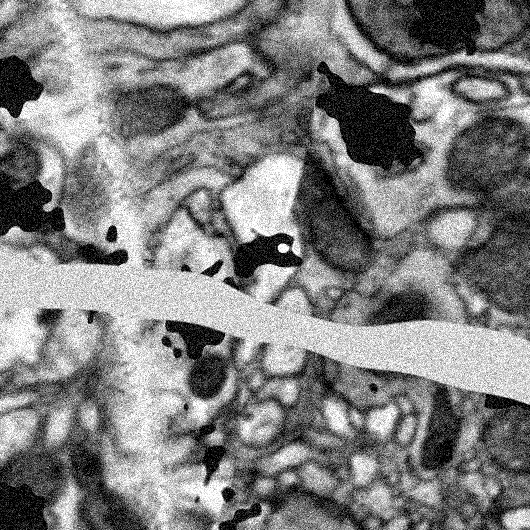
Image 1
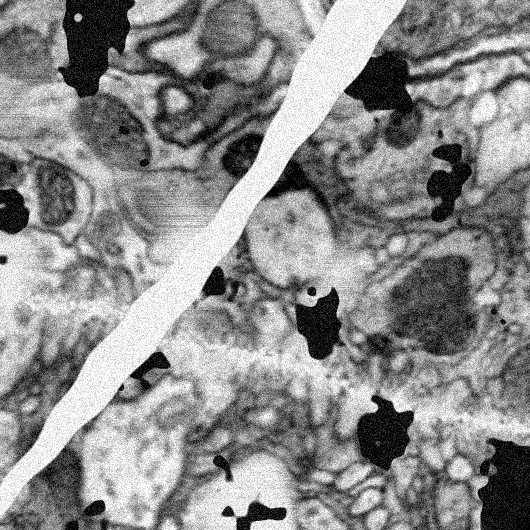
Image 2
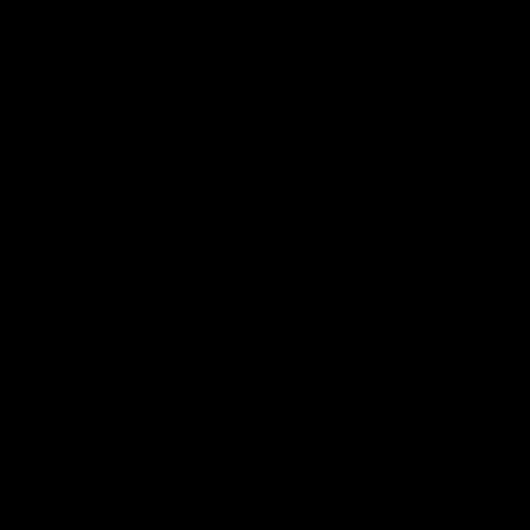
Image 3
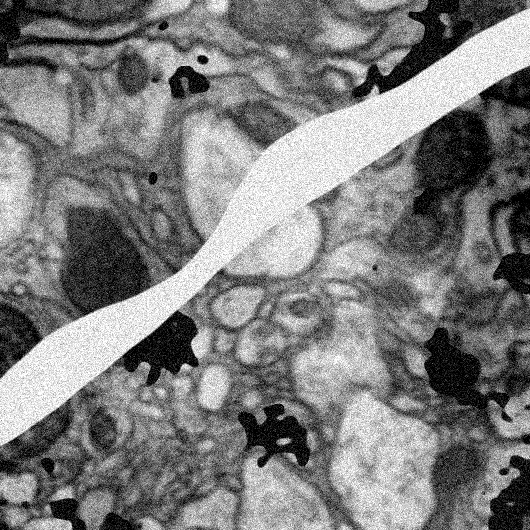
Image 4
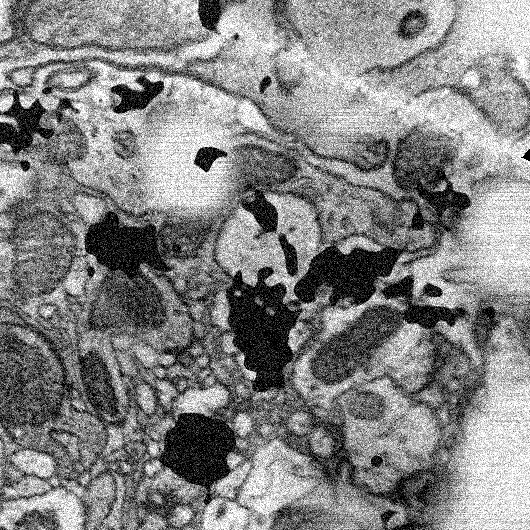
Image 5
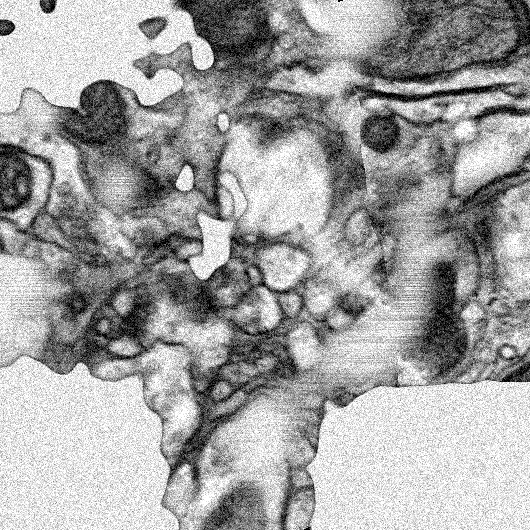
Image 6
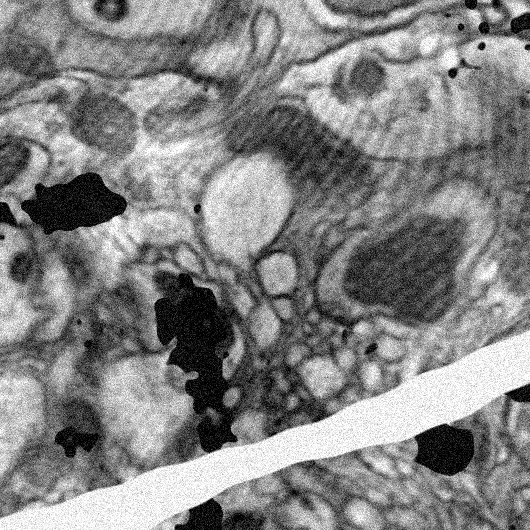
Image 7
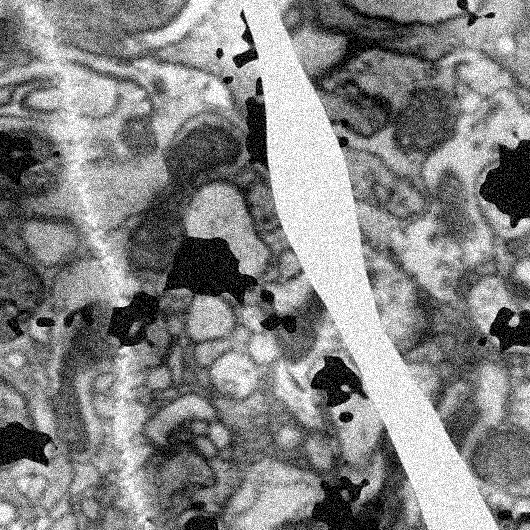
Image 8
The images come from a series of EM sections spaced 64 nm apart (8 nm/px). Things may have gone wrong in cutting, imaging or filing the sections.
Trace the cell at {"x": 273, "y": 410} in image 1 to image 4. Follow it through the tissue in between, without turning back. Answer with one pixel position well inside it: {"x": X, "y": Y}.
{"x": 258, "y": 343}

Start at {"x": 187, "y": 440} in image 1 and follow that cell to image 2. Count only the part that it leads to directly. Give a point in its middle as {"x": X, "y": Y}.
{"x": 203, "y": 465}

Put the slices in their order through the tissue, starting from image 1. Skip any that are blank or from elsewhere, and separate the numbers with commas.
1, 8, 5, 7, 2, 6, 4

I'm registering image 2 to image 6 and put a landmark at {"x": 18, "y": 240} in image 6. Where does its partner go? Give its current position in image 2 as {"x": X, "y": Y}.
{"x": 61, "y": 253}

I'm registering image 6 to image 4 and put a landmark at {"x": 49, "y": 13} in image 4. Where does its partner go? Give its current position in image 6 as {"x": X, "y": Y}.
{"x": 479, "y": 62}

